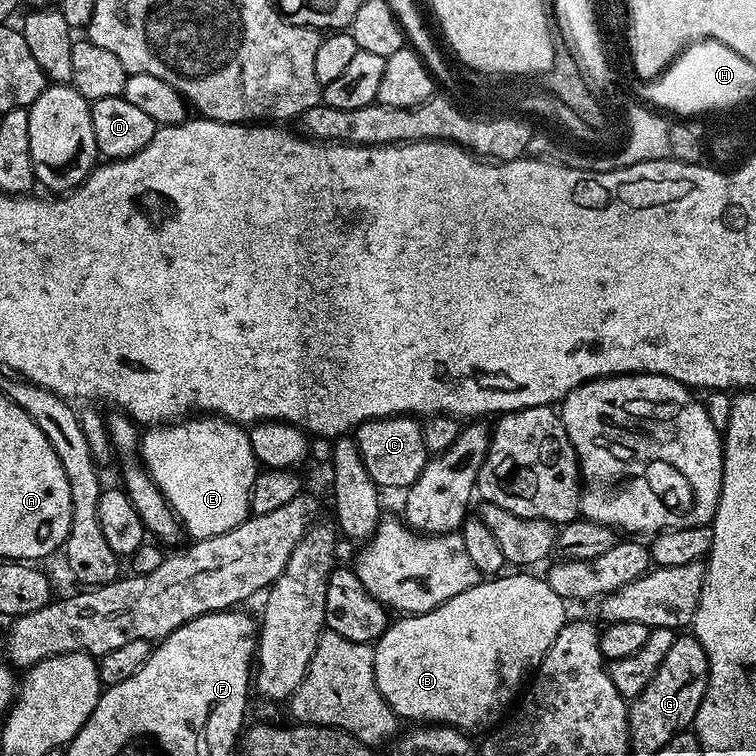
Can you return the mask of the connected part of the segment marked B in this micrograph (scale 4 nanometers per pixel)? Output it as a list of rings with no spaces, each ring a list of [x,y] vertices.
[[[516,570],[513,572],[516,572],[513,576],[500,574],[495,578],[481,579],[474,586],[462,590],[462,594],[454,594],[454,598],[450,598],[445,604],[429,612],[401,615],[396,618],[400,620],[393,619],[389,623],[387,630],[380,635],[380,639],[375,641],[373,662],[377,688],[381,691],[382,698],[391,706],[394,714],[401,721],[416,720],[412,722],[420,726],[447,726],[459,728],[465,734],[473,734],[472,732],[480,732],[483,728],[493,727],[492,729],[495,729],[505,719],[504,711],[508,707],[511,709],[514,701],[521,695],[522,685],[525,683],[524,672],[529,671],[528,673],[531,673],[533,670],[539,669],[542,658],[548,653],[554,638],[558,638],[558,634],[564,629],[564,625],[570,616],[570,613],[564,609],[564,604],[566,605],[565,597],[554,590],[550,590],[547,579],[543,575],[531,576],[528,573],[531,571],[528,570]]]

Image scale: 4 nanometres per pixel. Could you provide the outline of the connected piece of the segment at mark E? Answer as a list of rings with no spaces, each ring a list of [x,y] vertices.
[[[200,414],[195,418],[184,418],[179,422],[152,426],[143,433],[142,456],[143,452],[143,463],[151,474],[152,481],[162,490],[183,531],[187,535],[189,532],[193,541],[226,534],[226,530],[234,530],[234,526],[248,519],[248,499],[258,475],[258,465],[248,441],[248,433],[241,425],[233,424],[223,416]]]

